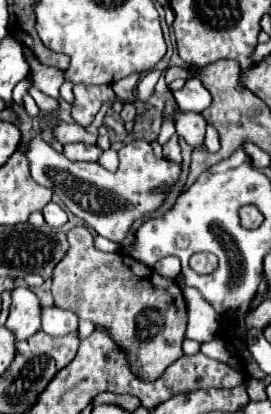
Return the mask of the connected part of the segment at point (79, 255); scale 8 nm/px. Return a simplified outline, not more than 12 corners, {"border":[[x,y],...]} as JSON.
{"border":[[76,226],[56,306],[104,326],[156,380],[188,324],[176,280]]}

